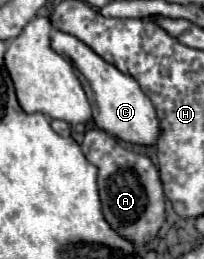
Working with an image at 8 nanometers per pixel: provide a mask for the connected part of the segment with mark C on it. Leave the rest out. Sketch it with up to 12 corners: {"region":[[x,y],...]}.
{"region":[[52,33],[102,131],[156,145],[156,109],[130,75],[80,39]]}

